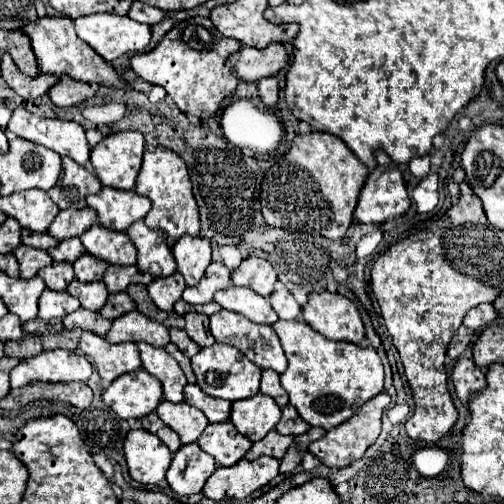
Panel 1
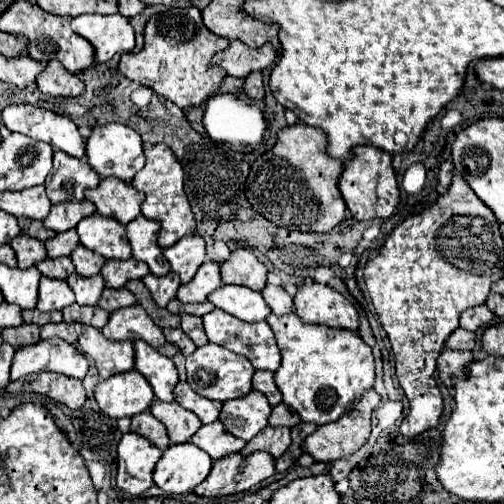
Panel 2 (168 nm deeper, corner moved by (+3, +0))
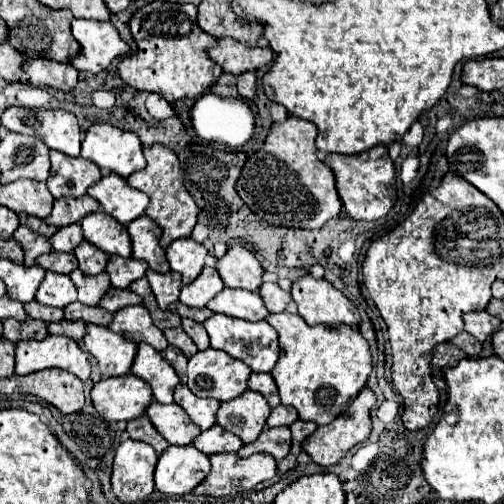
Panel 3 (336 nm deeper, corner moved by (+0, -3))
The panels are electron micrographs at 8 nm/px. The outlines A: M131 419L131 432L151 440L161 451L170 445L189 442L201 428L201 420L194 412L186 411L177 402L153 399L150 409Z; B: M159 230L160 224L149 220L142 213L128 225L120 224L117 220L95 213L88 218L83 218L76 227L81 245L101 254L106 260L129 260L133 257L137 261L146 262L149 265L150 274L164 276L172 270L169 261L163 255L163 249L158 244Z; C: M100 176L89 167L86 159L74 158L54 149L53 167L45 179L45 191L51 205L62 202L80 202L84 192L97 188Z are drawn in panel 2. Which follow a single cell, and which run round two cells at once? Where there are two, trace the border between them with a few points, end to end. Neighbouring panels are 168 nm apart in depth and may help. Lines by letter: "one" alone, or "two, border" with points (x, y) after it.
A: two, border (148, 410), (163, 424), (171, 444)
B: two, border (126, 225), (125, 234), (132, 256)
C: one

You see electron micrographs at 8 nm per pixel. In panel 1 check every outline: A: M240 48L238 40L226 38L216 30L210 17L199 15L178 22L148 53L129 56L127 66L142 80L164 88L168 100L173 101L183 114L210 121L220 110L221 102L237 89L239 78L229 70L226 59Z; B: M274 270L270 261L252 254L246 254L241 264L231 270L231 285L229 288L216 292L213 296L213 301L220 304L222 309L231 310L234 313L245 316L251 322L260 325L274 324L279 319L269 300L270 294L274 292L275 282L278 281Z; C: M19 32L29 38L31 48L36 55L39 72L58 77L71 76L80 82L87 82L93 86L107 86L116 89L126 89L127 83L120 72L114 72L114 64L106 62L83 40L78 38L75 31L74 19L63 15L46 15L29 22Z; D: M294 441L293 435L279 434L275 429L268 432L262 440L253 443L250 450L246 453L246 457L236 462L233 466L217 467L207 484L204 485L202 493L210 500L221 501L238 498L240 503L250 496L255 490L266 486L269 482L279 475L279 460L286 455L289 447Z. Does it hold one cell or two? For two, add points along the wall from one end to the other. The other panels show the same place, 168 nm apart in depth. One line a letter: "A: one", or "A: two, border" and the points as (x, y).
A: one
B: two, border (231, 285), (246, 286), (262, 296), (268, 297)
C: one
D: two, border (244, 457), (253, 460), (262, 455), (270, 455), (278, 460)

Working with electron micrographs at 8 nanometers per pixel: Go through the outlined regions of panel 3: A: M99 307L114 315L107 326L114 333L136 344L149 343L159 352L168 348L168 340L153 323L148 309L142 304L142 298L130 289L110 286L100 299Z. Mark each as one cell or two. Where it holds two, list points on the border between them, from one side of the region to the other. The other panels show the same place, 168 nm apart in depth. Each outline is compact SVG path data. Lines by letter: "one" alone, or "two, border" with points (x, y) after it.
A: two, border (141, 304), (124, 306), (113, 314)

